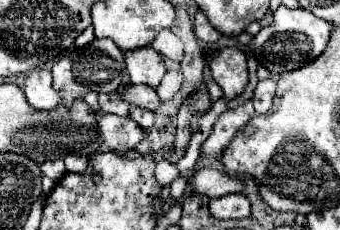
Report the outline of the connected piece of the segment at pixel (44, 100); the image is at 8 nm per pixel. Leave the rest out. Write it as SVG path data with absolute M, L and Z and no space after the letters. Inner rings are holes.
M33 69L27 73L23 87L31 107L39 111L49 111L59 103L59 95L51 87L51 73L47 69Z

